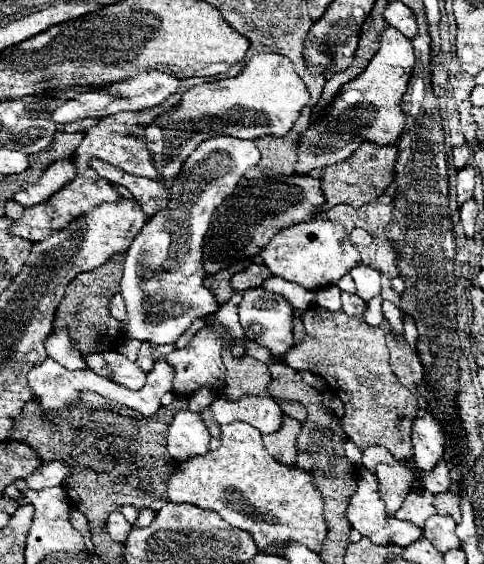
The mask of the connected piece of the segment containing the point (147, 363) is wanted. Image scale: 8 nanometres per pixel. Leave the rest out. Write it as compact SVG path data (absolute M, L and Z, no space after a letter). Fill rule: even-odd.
M143 341L141 349L139 349L139 355L137 355L137 365L139 365L143 371L151 371L151 369L153 369L153 361L155 361L153 347L151 347L151 343Z

